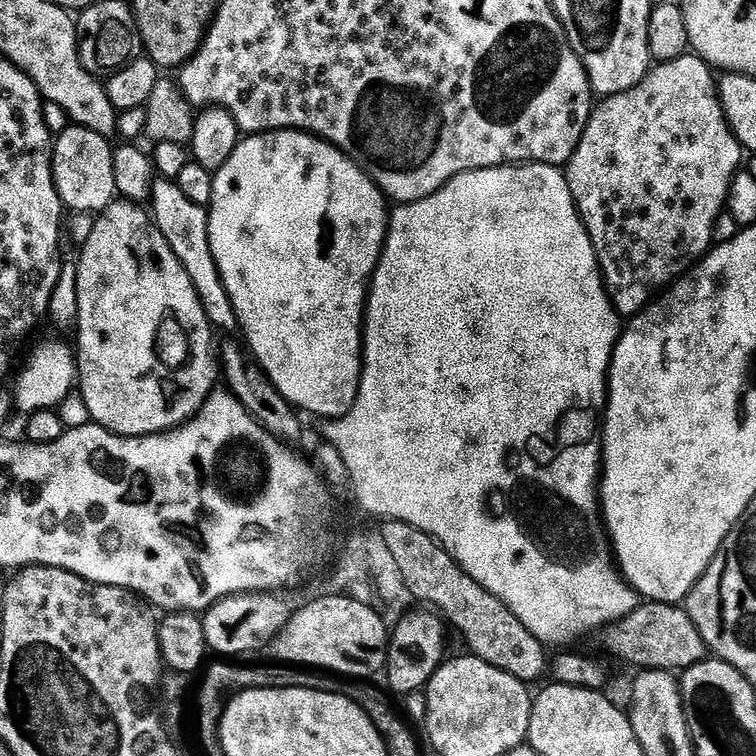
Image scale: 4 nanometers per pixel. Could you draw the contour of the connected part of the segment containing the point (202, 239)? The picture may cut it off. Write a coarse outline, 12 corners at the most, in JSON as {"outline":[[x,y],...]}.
{"outline":[[152,182],[154,227],[190,274],[208,319],[230,320],[208,208]]}

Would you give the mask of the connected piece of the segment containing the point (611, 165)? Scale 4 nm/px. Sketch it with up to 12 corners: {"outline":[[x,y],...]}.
{"outline":[[713,69],[595,105],[566,175],[631,318],[713,247],[742,149]]}

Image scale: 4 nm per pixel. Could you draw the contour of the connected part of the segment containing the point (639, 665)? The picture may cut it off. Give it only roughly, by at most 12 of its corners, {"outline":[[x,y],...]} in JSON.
{"outline":[[641,603],[599,633],[636,670],[683,673],[705,659],[696,620]]}

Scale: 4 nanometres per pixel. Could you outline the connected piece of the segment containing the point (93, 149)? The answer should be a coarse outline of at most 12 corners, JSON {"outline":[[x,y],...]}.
{"outline":[[94,130],[55,137],[65,209],[102,214],[117,199],[114,148]]}

